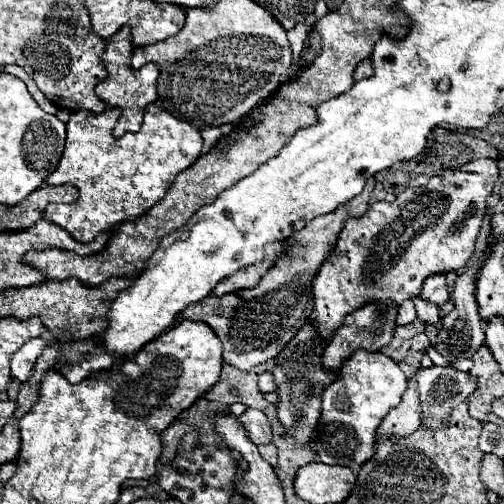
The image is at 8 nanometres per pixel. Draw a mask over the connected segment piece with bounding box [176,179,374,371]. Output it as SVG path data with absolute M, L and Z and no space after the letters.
M374 179L368 181L368 185L360 195L346 201L336 211L312 219L312 223L308 223L304 229L292 235L286 255L276 261L276 265L262 277L262 281L254 289L242 289L226 293L222 297L208 295L208 299L202 299L200 303L192 303L190 307L186 307L176 321L180 319L200 321L200 317L206 317L208 325L216 331L216 335L224 345L222 355L224 363L234 365L240 371L250 371L254 365L272 361L280 353L280 347L288 343L292 331L296 331L296 327L300 327L300 323L304 323L310 317L314 305L312 281L324 259L334 249L346 219L360 217L368 209L372 189Z

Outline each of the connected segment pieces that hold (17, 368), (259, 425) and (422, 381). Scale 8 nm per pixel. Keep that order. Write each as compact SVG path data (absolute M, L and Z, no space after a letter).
M36 337L36 339L30 339L24 347L20 347L11 358L11 373L18 379L18 381L28 381L30 377L30 371L34 367L34 361L42 355L42 351L46 347L58 347L56 341L46 341L42 337Z
M246 409L242 415L240 415L244 427L248 427L248 435L250 439L254 439L256 445L262 445L262 443L268 443L270 441L270 423L268 419L258 411L258 409Z
M450 367L418 369L414 379L422 403L422 425L430 429L448 427L452 407L466 401L476 387L476 381L468 373Z

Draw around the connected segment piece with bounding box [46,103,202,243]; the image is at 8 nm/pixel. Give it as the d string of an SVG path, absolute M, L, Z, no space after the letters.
M154 103L146 107L142 129L138 133L126 133L120 139L114 139L112 129L116 121L116 107L102 113L72 113L62 159L56 171L46 177L48 185L70 183L78 187L78 201L72 205L56 205L54 213L50 211L46 219L66 229L80 243L92 241L96 235L114 229L122 221L134 221L154 207L164 197L176 175L202 155L200 133Z

